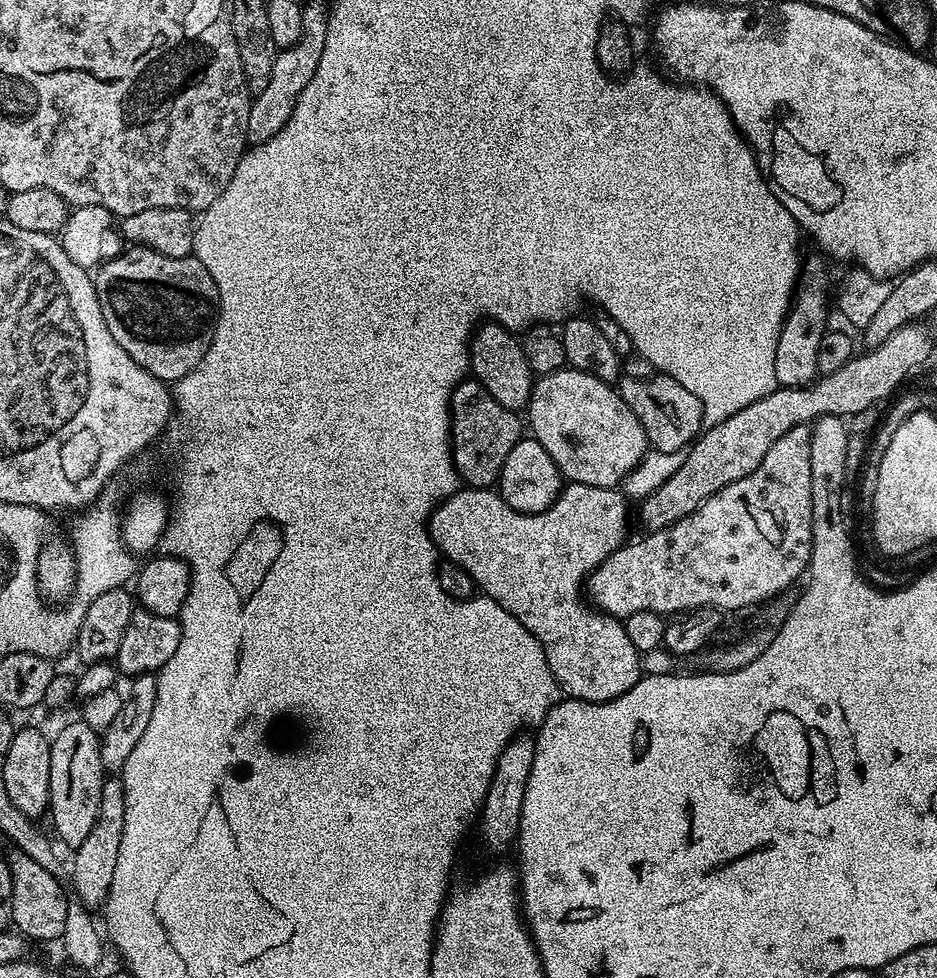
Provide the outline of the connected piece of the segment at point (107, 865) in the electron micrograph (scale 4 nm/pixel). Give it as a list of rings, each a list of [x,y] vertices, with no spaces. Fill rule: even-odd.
[[[116,776],[107,777],[102,786],[98,819],[94,830],[86,834],[81,844],[75,845],[72,856],[72,888],[75,899],[89,910],[96,910],[108,899],[108,887],[114,882],[114,866],[118,866],[118,846],[122,842],[125,821],[125,792],[123,781]]]

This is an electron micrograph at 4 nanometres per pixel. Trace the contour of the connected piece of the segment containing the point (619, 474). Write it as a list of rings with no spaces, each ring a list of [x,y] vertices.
[[[565,366],[533,383],[526,424],[532,427],[531,439],[537,440],[542,450],[554,458],[561,477],[573,484],[616,488],[623,485],[626,474],[650,451],[642,422],[622,402],[619,391],[577,368]]]

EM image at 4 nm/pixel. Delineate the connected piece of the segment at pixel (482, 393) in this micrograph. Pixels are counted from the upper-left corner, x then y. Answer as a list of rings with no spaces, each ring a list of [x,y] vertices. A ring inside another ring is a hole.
[[[474,378],[461,380],[453,390],[448,412],[452,415],[452,461],[456,473],[469,488],[491,489],[499,481],[506,454],[510,454],[522,438],[521,417],[494,402],[494,398],[490,398],[490,394]]]

